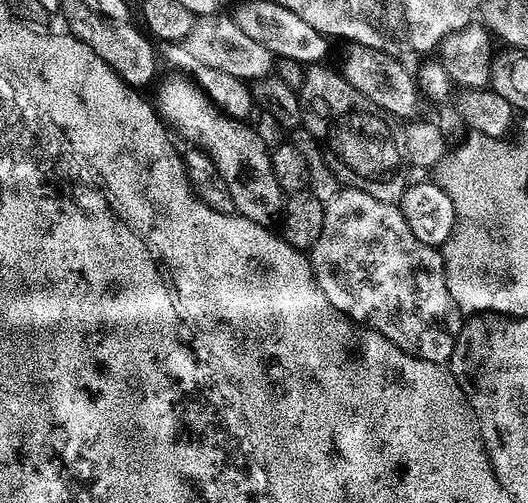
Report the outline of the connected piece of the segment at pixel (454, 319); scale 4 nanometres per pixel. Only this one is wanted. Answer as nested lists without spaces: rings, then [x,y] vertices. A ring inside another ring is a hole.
[[[344,187],[338,193],[338,197],[334,197],[334,201],[324,205],[322,233],[318,233],[318,241],[310,249],[310,258],[312,272],[318,281],[318,289],[322,289],[322,293],[326,293],[326,301],[330,301],[330,305],[334,305],[334,309],[338,309],[353,323],[382,333],[382,337],[386,337],[391,343],[398,345],[398,349],[402,349],[405,355],[412,355],[416,359],[441,365],[447,364],[451,360],[454,353],[454,341],[462,326],[462,312],[460,306],[454,301],[454,297],[450,297],[450,289],[446,289],[443,254],[437,248],[418,241],[418,237],[414,237],[414,233],[410,233],[410,225],[406,225],[406,217],[402,217],[397,204],[378,201],[378,197],[370,197],[370,193],[362,193],[353,187]]]

